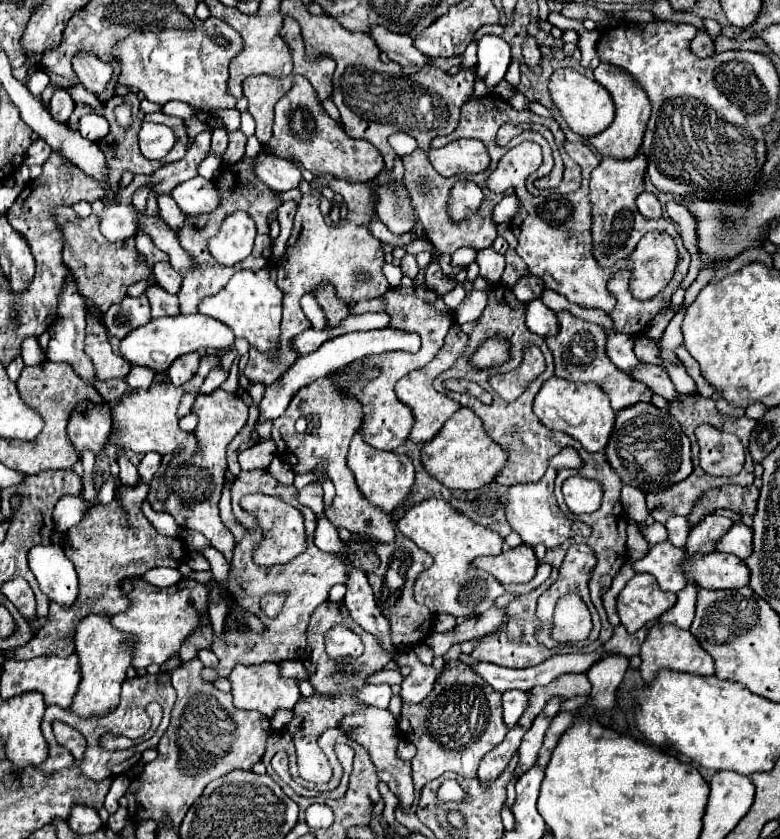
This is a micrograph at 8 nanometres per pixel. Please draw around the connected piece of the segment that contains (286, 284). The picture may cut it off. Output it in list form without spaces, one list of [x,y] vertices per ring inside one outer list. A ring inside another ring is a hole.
[[[386,169],[370,183],[348,183],[342,179],[334,179],[332,175],[318,175],[312,179],[310,193],[302,195],[302,199],[298,203],[298,211],[294,217],[294,227],[292,227],[286,255],[276,265],[278,287],[284,293],[284,313],[282,313],[276,359],[250,348],[246,369],[244,369],[244,373],[250,381],[254,381],[254,383],[262,381],[264,385],[270,385],[296,361],[296,355],[290,353],[290,347],[288,347],[290,339],[310,327],[310,321],[300,307],[300,299],[304,293],[312,291],[316,285],[330,281],[332,285],[336,285],[338,297],[342,297],[346,303],[358,303],[362,299],[372,299],[372,297],[384,295],[388,291],[388,281],[382,275],[382,263],[384,263],[382,261],[382,243],[368,229],[370,223],[376,219],[376,211],[374,211],[372,203],[378,203],[378,197],[374,197],[374,189],[382,187],[382,183],[386,183],[386,181],[390,181],[390,175]],[[324,187],[330,187],[334,193],[338,193],[346,199],[348,217],[346,217],[344,227],[326,225],[326,221],[320,213],[320,199],[322,199]],[[358,273],[368,275],[368,279],[360,281]]]

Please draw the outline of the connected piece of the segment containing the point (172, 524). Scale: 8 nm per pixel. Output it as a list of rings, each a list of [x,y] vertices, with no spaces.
[[[147,499],[143,502],[142,512],[158,533],[167,537],[179,537],[181,528],[168,513],[156,512],[150,507]]]

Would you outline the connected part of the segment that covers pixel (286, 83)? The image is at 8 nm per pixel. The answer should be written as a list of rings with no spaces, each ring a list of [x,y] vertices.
[[[254,75],[244,79],[244,95],[248,97],[248,113],[258,125],[258,141],[266,145],[274,125],[274,105],[290,91],[290,77],[274,79],[270,75]]]

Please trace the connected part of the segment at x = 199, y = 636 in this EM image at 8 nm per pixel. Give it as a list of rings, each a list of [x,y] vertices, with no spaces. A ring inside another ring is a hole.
[[[204,625],[198,633],[190,635],[190,637],[186,639],[184,647],[180,649],[180,661],[186,663],[186,661],[190,661],[190,659],[196,659],[198,651],[202,651],[202,649],[212,649],[212,637],[214,637],[214,633],[212,633],[212,627],[210,627],[210,625]]]

